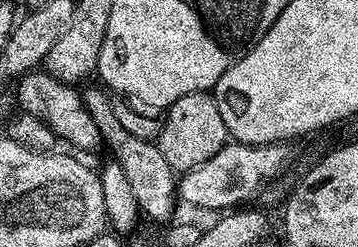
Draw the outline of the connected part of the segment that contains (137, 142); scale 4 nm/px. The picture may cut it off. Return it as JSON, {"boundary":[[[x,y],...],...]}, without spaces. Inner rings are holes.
{"boundary":[[[98,86],[88,88],[80,97],[84,108],[98,127],[101,141],[106,143],[107,147],[109,144],[113,159],[122,166],[122,172],[126,174],[126,180],[130,190],[133,191],[134,198],[138,201],[141,213],[147,219],[149,217],[162,224],[169,223],[173,219],[174,208],[176,204],[178,205],[178,180],[166,158],[162,156],[160,148],[153,141],[134,138],[134,134],[127,133],[119,125],[118,118],[114,115],[111,97],[105,89]]]}

